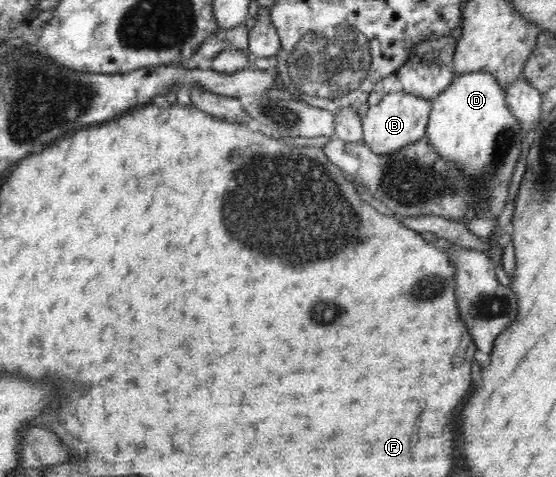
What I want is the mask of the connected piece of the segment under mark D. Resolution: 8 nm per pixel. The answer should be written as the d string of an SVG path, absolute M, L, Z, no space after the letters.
M471 72L454 78L446 90L432 99L424 137L438 159L456 167L460 177L468 183L470 195L474 197L468 202L474 213L472 218L497 220L506 205L512 202L510 183L523 151L523 136L520 123L510 113L504 96L496 77L486 72Z

